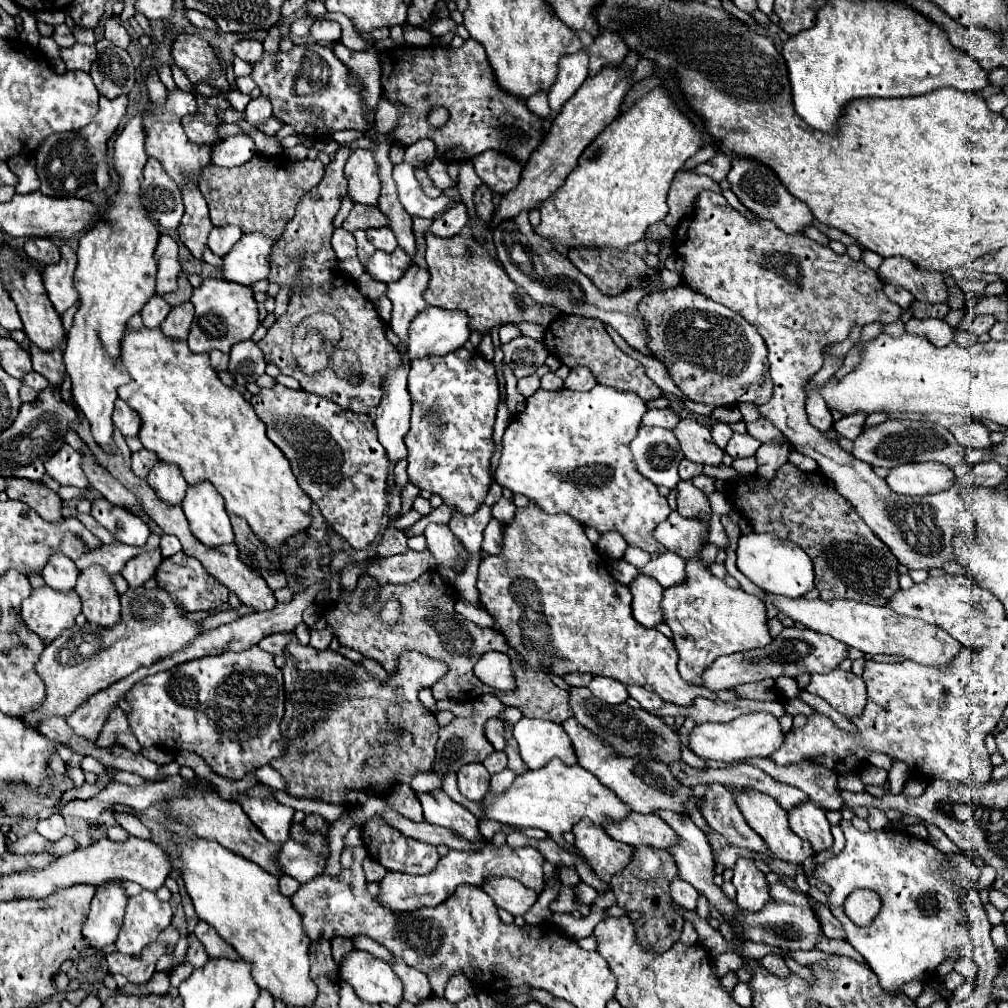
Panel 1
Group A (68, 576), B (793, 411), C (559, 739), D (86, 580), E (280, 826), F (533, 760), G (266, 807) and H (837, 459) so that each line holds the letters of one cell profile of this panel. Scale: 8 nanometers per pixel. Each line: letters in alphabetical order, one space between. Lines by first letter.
A
B H
C F
D
E G

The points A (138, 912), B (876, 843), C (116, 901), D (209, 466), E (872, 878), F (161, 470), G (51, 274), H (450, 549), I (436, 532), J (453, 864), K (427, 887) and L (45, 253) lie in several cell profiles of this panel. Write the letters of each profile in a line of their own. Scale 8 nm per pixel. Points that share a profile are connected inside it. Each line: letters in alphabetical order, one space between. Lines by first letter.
A
B E
C
D
F
G
H I
J K
L

